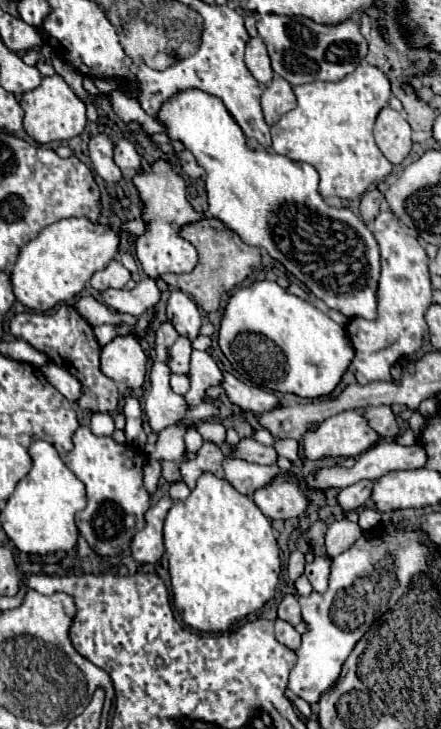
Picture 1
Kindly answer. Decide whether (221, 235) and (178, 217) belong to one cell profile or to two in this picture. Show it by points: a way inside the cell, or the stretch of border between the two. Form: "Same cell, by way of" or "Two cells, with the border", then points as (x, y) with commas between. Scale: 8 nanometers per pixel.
Two cells, with the border (172, 274), (189, 274), (198, 264), (197, 249), (188, 240), (185, 240), (180, 233), (183, 226), (198, 222), (205, 216)

